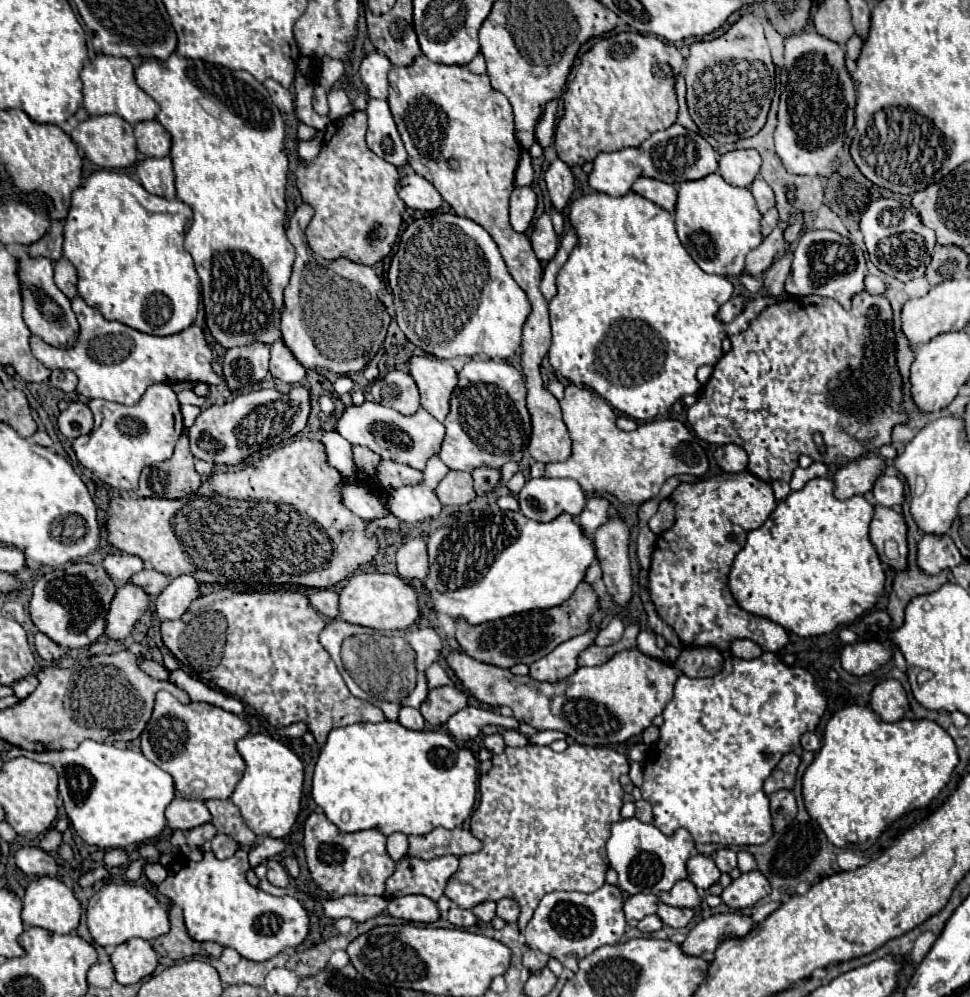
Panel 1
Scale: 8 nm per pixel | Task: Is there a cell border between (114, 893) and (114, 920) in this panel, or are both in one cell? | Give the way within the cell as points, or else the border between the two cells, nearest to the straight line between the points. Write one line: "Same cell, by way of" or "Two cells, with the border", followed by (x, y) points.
Same cell, by way of (109, 908)

